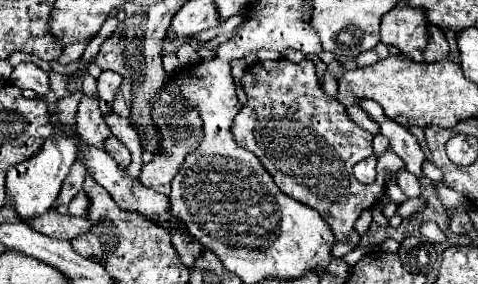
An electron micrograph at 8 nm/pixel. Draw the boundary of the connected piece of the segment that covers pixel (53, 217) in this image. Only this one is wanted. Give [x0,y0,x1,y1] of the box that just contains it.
[30,207,90,239]

